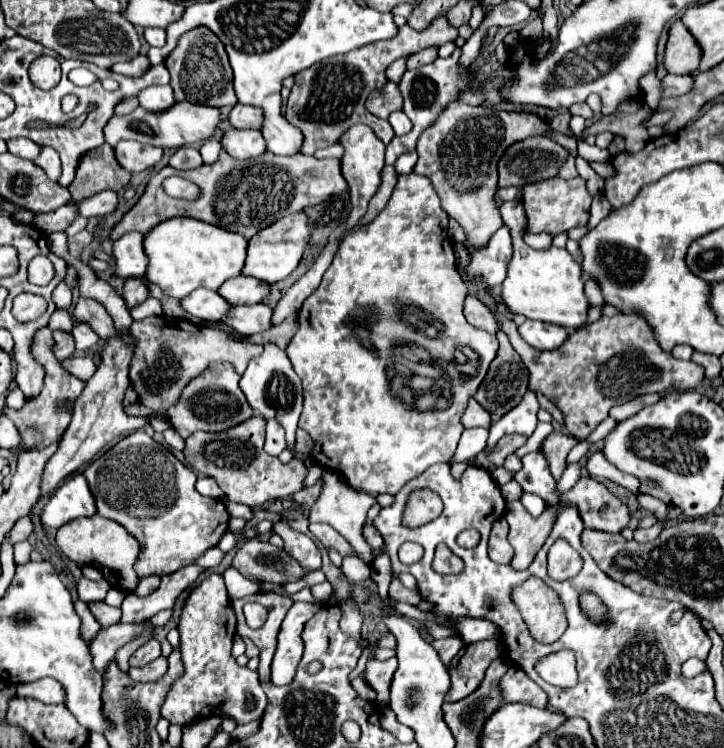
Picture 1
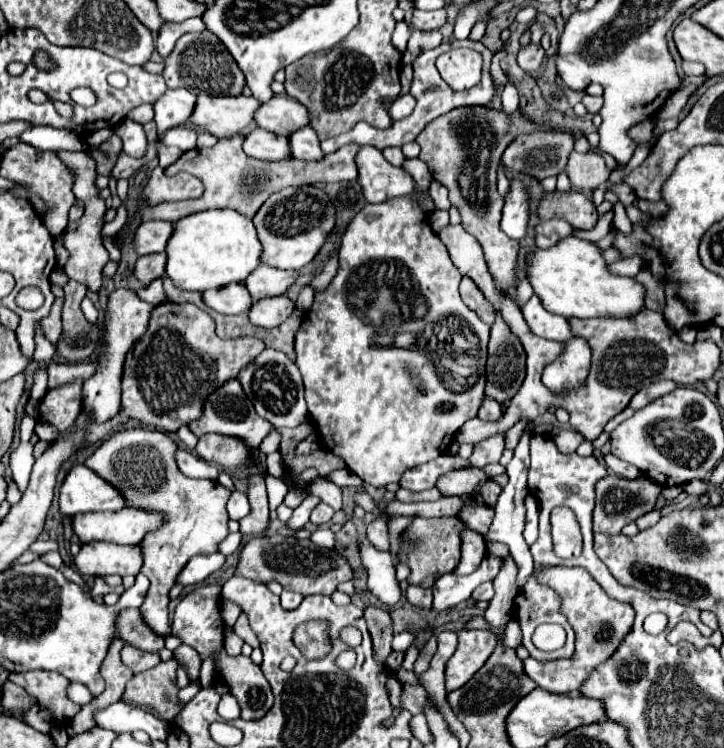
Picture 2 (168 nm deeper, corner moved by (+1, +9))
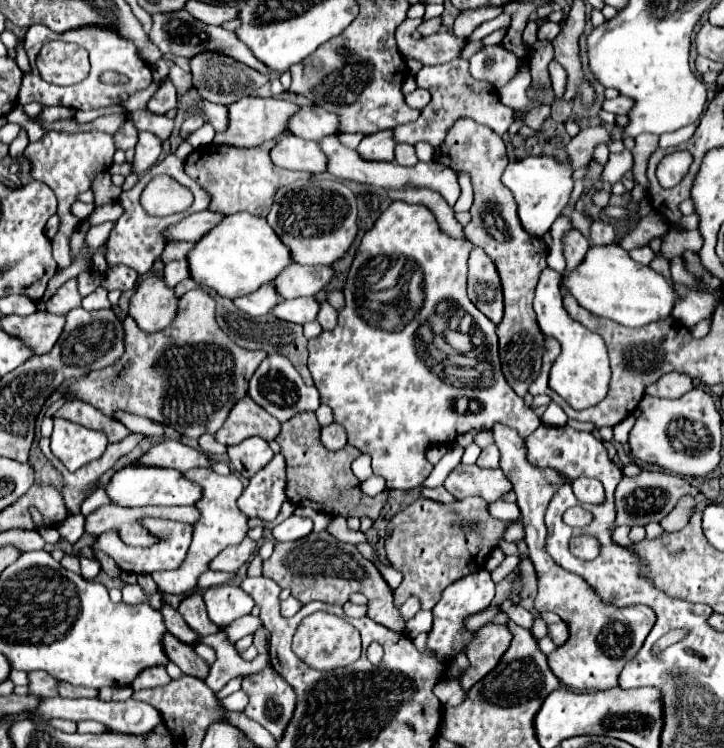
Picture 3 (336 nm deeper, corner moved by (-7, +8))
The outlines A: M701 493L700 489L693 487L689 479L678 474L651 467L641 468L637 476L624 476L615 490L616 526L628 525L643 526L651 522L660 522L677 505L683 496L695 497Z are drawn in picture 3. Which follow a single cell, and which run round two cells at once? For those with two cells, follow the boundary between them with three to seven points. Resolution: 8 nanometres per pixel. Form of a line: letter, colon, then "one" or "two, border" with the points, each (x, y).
A: one

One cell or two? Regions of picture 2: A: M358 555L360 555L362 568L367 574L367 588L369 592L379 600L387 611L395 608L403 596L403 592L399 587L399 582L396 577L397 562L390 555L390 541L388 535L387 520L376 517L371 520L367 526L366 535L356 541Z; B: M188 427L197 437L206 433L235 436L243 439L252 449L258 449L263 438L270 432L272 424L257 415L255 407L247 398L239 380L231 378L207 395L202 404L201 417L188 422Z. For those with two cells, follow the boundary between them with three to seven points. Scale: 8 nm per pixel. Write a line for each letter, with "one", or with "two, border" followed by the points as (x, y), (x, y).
A: two, border (366, 534), (366, 537), (375, 546), (389, 551)
B: one

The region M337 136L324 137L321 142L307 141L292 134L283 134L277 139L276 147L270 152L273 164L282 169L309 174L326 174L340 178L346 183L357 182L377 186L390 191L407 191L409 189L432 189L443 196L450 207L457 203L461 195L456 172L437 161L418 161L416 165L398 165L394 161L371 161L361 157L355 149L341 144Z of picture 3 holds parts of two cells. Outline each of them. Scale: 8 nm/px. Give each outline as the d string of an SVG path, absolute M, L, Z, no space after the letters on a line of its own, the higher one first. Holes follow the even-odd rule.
M283 134L270 152L273 164L282 169L309 174L326 174L328 158L319 142L307 141L292 134Z
M337 136L324 137L319 142L321 150L324 150L325 156L328 158L327 173L332 178L340 178L346 183L357 182L367 185L377 186L390 191L407 191L409 189L432 189L443 196L450 207L457 203L461 195L461 187L459 187L456 172L437 161L418 161L416 165L404 166L398 165L394 161L371 161L361 157L355 149L350 149L341 144Z

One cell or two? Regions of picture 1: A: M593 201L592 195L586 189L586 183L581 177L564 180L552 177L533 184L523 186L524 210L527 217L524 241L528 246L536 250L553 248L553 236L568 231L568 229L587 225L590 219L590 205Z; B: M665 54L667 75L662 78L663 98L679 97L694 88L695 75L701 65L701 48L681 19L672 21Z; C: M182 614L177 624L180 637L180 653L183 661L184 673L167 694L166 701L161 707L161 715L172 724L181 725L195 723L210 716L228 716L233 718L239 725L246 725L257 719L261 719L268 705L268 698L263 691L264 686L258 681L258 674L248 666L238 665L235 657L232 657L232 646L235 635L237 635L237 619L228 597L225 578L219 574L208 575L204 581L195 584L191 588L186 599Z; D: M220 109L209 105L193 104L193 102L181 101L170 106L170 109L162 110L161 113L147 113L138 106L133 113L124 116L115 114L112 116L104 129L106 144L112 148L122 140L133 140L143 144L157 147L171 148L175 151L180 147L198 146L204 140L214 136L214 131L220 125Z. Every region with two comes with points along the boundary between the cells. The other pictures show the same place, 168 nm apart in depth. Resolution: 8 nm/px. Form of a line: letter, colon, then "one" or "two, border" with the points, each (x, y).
A: two, border (526, 231), (534, 233), (545, 231), (552, 236)
B: two, border (667, 73), (681, 74), (694, 75)
C: one
D: one

